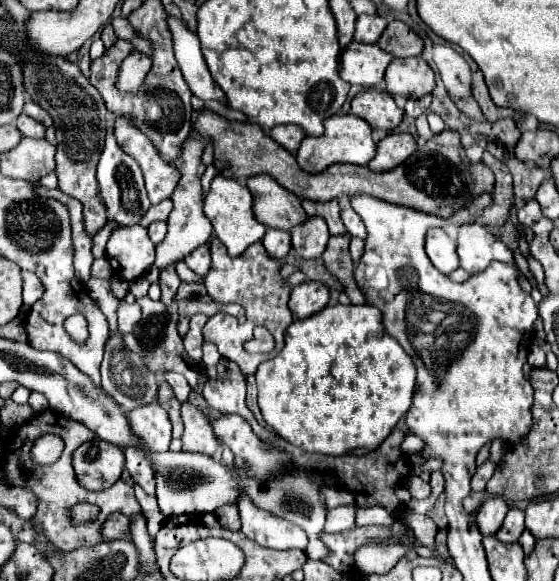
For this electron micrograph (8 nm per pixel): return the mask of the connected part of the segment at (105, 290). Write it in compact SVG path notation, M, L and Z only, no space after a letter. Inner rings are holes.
M91 278L85 288L87 288L87 294L99 304L99 308L105 312L107 321L109 324L110 333L117 330L117 306L119 306L119 300L117 296L113 296L111 288L109 288L109 282L111 280L103 280L103 278Z

